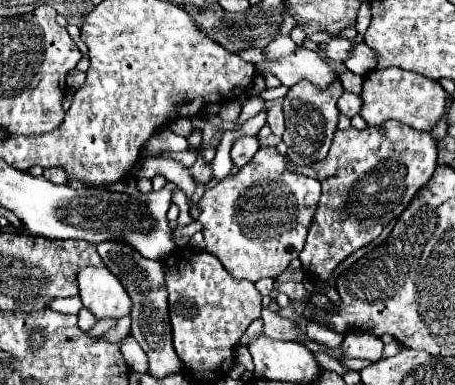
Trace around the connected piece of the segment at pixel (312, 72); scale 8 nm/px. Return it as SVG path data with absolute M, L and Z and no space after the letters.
M258 47L242 49L238 51L238 55L244 61L254 63L258 75L264 77L266 73L272 73L286 87L292 87L300 79L308 79L318 87L326 87L336 77L336 73L328 67L328 63L320 59L316 51L310 51L306 47L296 47L294 53L280 59L268 59L266 49L258 49Z

